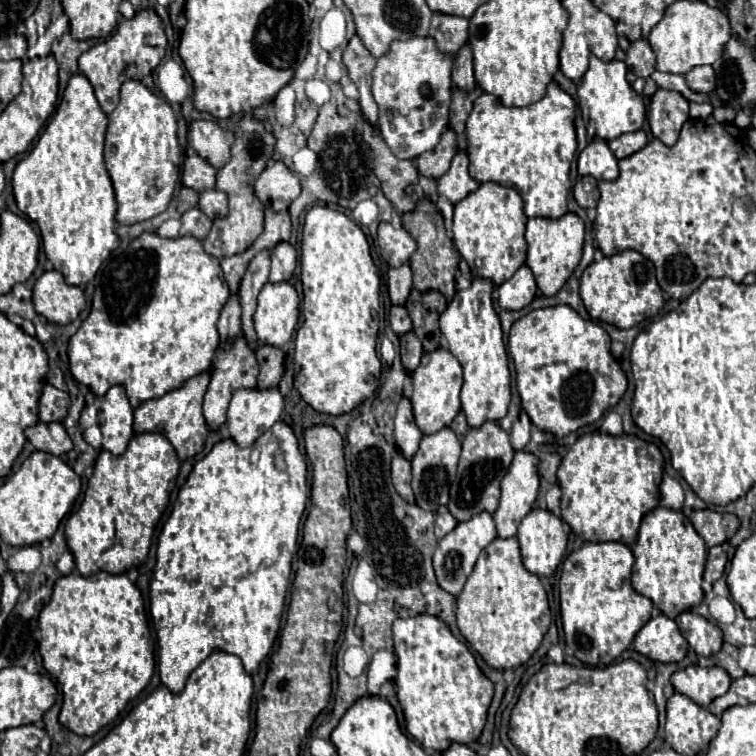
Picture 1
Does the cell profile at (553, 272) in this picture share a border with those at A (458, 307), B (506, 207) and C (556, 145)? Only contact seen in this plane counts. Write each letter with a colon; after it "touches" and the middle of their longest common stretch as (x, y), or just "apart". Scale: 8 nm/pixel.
A: apart
B: touches (526, 240)
C: touches (548, 216)

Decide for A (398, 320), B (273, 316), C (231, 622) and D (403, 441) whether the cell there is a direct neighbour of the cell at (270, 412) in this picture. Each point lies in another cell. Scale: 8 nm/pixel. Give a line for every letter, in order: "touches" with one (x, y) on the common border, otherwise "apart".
A: apart
B: apart
C: touches (253, 439)
D: apart

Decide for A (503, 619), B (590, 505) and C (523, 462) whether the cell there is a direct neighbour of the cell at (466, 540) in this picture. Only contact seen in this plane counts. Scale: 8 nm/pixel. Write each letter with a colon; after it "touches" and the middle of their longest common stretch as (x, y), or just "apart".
A: touches (475, 565)
B: apart
C: touches (495, 524)

